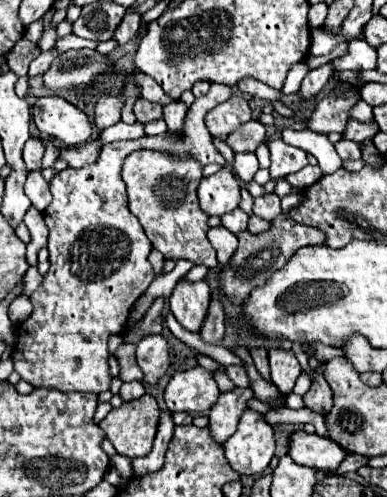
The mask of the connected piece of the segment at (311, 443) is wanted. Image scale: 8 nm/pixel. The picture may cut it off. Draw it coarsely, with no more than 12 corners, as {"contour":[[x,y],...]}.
{"contour":[[296,431],[288,455],[320,473],[348,453],[328,437]]}

